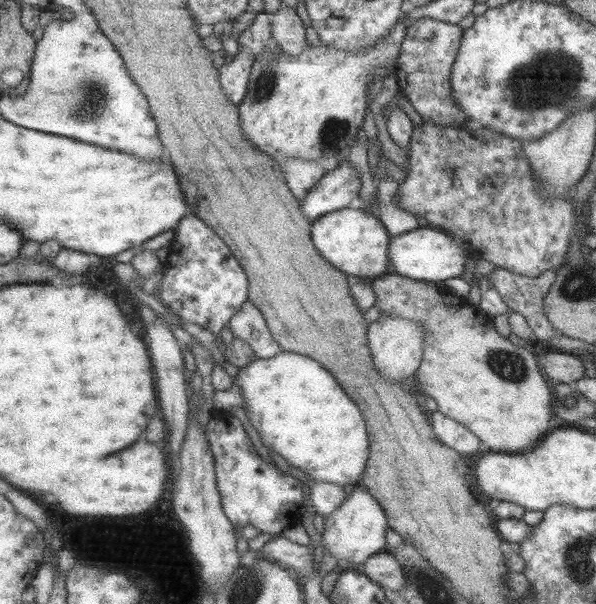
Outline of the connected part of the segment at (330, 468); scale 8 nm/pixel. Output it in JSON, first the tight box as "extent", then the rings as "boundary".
{"extent":[235,351,369,489],"boundary":[[[282,351],[268,359],[255,357],[238,369],[235,383],[243,394],[245,415],[262,445],[284,458],[297,474],[346,489],[360,482],[369,453],[363,415],[315,359]]]}

